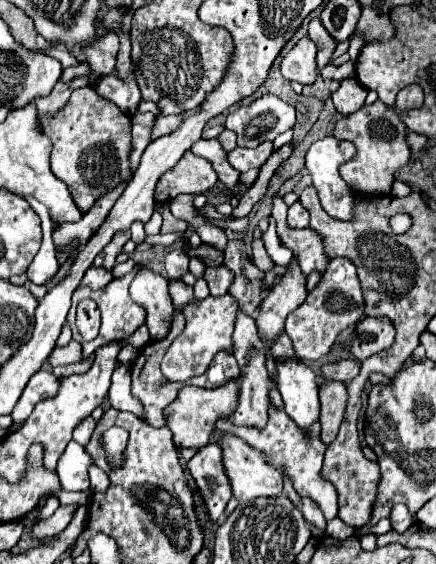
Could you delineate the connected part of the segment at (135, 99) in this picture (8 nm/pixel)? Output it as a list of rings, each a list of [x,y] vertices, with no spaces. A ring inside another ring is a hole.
[[[106,75],[106,77],[98,83],[96,93],[98,93],[100,97],[110,99],[112,103],[116,103],[116,105],[118,105],[124,113],[128,113],[128,115],[134,115],[138,103],[142,101],[140,89],[138,89],[138,85],[136,85],[134,79],[122,81],[122,79],[118,79],[116,75]]]

